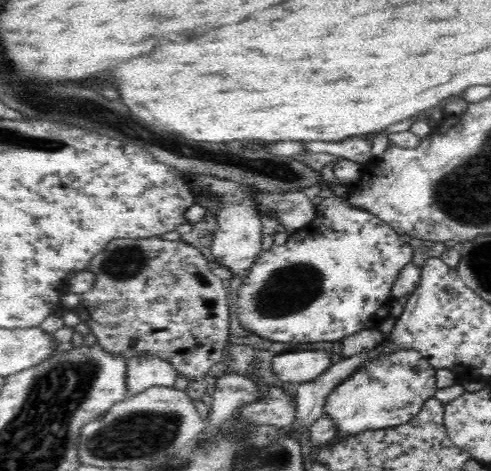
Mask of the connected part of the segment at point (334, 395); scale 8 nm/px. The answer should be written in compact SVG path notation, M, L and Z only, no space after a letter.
M394 350L392 354L380 354L366 360L352 376L348 376L327 396L324 415L337 424L339 432L348 436L365 430L387 429L412 421L428 398L434 397L437 390L436 369L417 350Z

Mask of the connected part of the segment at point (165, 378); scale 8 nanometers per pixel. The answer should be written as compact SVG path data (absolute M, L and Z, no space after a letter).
M134 356L127 360L127 397L140 394L150 386L174 386L178 371L161 358Z

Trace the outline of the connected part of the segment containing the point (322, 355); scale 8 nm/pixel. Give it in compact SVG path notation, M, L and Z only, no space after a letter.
M290 350L275 354L272 372L283 383L310 382L326 372L333 364L330 352L324 350Z

